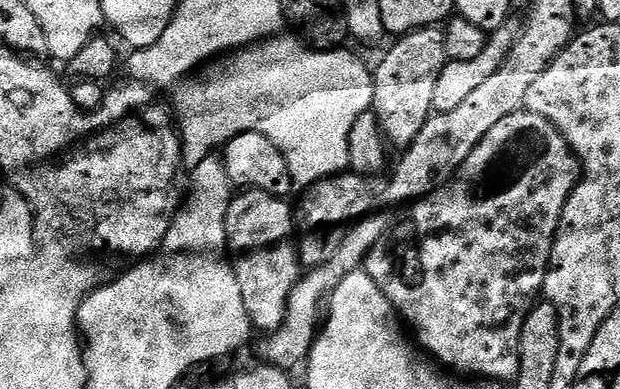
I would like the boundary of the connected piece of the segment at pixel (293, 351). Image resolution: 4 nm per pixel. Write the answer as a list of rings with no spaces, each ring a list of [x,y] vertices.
[[[372,212],[366,218],[359,219],[352,226],[351,230],[345,236],[345,240],[341,242],[341,248],[337,248],[336,255],[333,260],[329,260],[329,264],[321,264],[320,266],[310,267],[300,277],[298,284],[293,288],[293,292],[289,296],[289,304],[285,312],[285,320],[279,325],[278,330],[268,333],[267,338],[259,346],[259,354],[264,363],[269,366],[278,366],[281,370],[290,371],[291,366],[306,363],[307,356],[311,352],[311,346],[317,337],[317,327],[321,322],[321,310],[319,314],[319,305],[324,305],[325,299],[331,295],[337,288],[337,284],[341,284],[341,280],[345,280],[345,276],[349,276],[349,272],[360,269],[367,261],[367,253],[387,235],[389,229],[389,221],[383,214]]]

